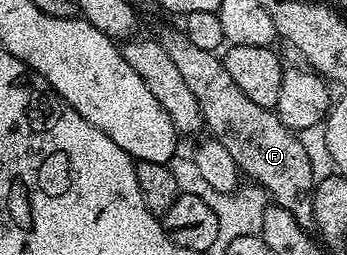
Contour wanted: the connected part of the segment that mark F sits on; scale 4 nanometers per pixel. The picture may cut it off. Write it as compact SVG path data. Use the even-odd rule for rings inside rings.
M181 29L164 31L160 41L172 64L176 64L181 78L188 83L192 96L196 96L205 129L224 144L224 148L228 148L239 171L245 177L247 174L251 183L261 186L273 205L292 212L300 228L313 231L316 179L301 137L288 129L271 107L252 104L252 100L240 92L236 80L232 80L228 68L224 68L215 51L196 48Z

